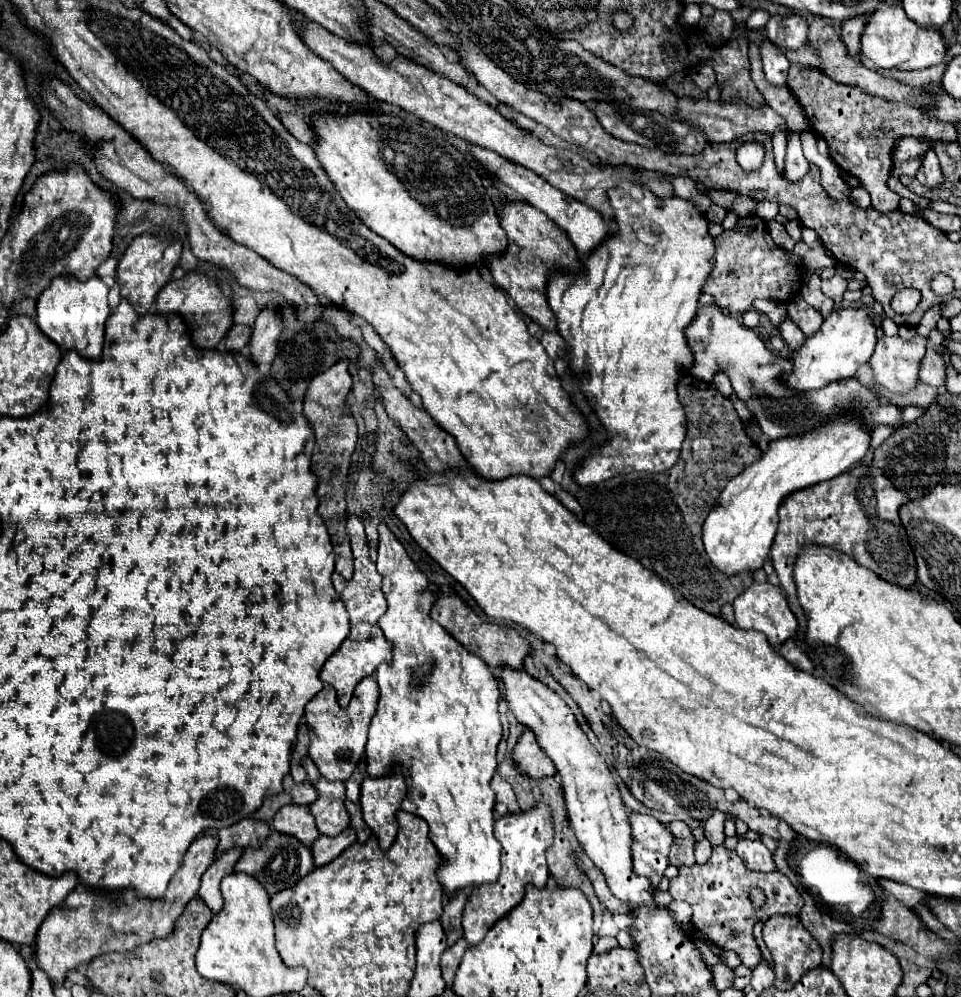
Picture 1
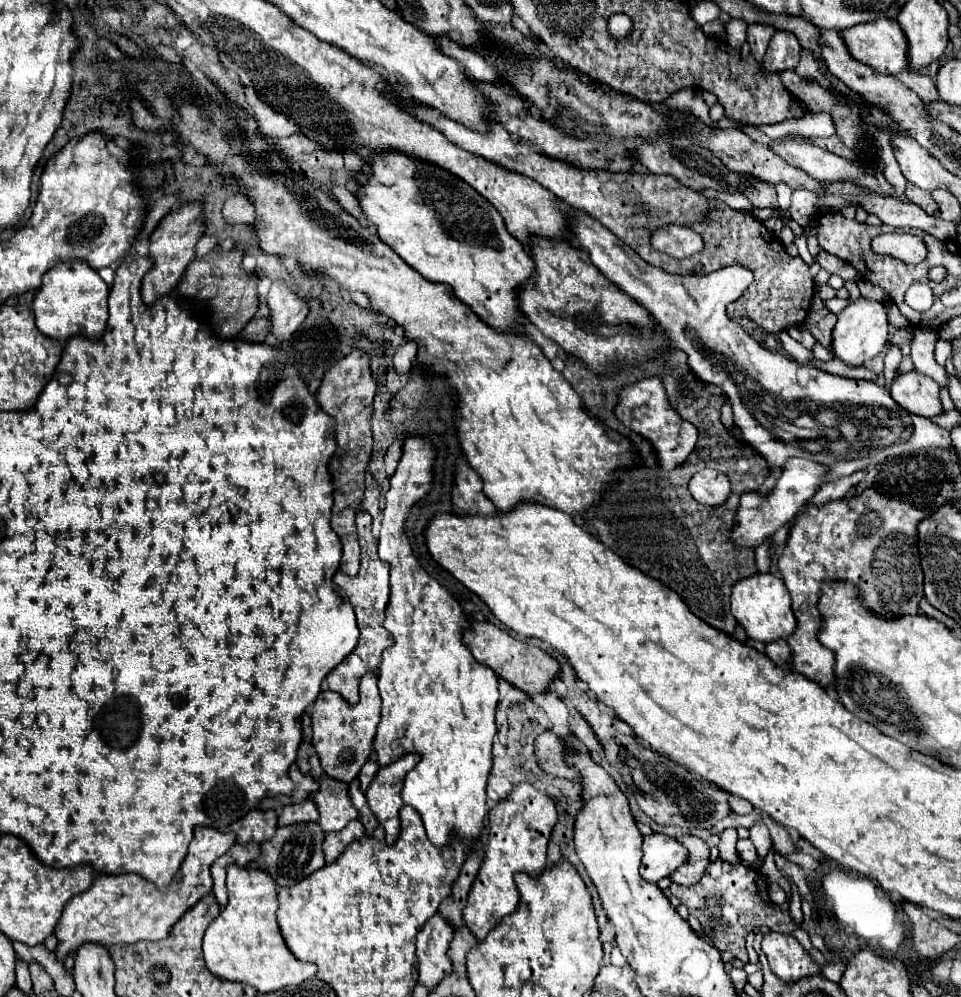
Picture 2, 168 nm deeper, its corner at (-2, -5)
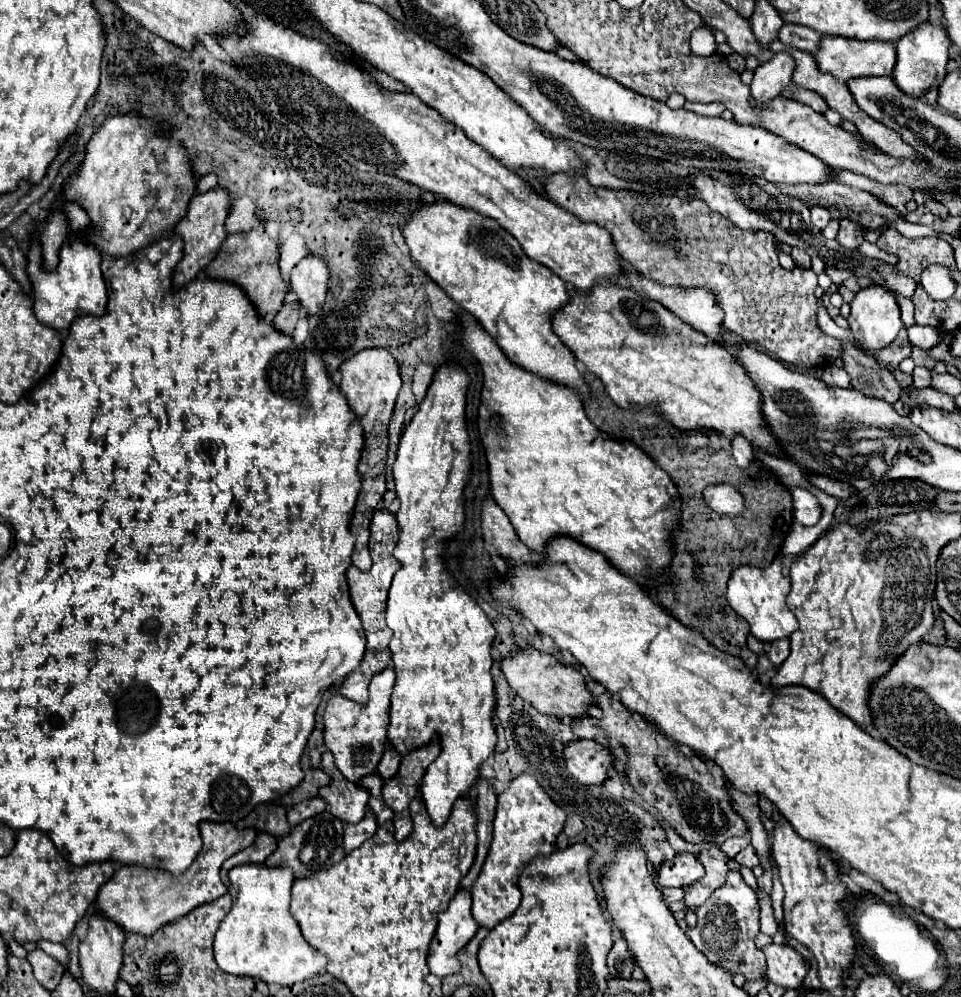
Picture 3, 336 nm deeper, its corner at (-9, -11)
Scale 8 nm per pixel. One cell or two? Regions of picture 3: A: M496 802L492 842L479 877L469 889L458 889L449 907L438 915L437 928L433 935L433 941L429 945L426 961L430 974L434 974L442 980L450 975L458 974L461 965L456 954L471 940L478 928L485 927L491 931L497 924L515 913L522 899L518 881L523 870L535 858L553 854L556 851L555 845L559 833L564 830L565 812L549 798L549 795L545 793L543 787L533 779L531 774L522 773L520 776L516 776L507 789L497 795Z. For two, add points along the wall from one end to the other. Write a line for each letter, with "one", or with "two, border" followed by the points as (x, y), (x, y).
A: two, border (469, 889), (471, 896), (470, 912), (479, 927)

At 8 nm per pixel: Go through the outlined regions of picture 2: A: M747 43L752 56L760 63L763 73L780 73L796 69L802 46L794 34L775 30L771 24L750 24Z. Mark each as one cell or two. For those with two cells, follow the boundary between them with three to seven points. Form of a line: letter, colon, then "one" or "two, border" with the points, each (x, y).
A: two, border (776, 30), (769, 39), (760, 63)

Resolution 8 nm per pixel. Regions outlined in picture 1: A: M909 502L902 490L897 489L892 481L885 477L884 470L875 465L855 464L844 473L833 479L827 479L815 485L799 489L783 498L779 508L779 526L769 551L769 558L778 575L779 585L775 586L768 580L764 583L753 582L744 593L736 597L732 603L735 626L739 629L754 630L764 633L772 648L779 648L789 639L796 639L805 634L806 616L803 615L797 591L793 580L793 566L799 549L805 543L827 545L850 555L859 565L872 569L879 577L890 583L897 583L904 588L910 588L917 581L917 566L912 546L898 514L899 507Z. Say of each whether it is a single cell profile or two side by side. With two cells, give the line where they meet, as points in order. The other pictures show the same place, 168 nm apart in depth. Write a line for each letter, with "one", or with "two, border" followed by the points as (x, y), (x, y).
A: two, border (780, 585), (785, 594), (789, 609), (796, 617), (798, 634)

